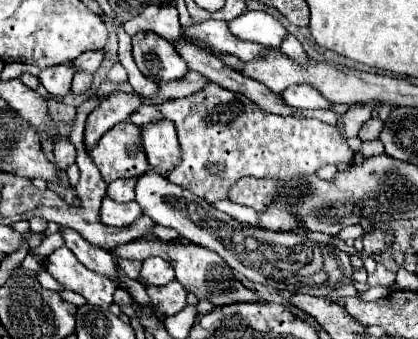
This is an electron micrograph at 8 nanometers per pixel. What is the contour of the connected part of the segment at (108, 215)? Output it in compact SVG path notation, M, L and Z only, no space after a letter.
M108 194L104 196L102 208L100 208L100 220L106 226L130 226L140 214L142 214L142 210L136 202L118 204L112 198L108 198Z

